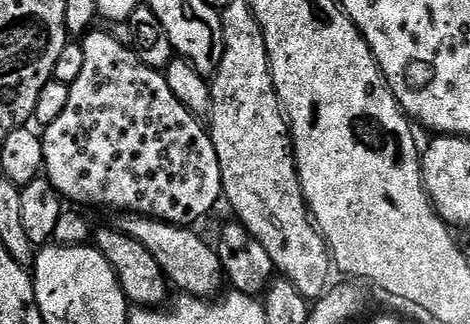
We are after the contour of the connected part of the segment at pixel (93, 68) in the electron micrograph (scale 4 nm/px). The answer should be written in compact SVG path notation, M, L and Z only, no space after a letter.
M93 28L83 35L82 72L78 75L78 80L74 80L68 87L68 99L66 108L62 108L62 116L58 116L58 120L54 120L54 124L45 126L42 130L43 173L46 175L48 183L60 193L61 199L68 201L69 198L72 201L69 203L93 202L96 206L109 206L112 210L120 210L119 212L144 214L147 218L157 218L175 226L191 227L196 224L192 222L206 217L215 208L216 201L219 203L222 198L222 172L218 168L218 152L214 152L211 133L206 129L205 123L203 126L200 123L203 121L188 111L186 104L182 104L182 100L178 100L178 96L174 96L174 92L170 92L170 84L166 84L163 73L142 64L142 60L138 60L136 53L123 41L121 42L114 35L107 34L106 31L99 30L99 28Z

